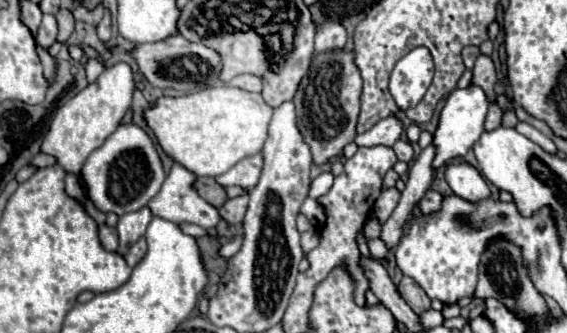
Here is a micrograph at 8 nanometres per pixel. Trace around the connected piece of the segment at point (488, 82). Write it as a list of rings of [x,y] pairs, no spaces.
[[[479,55],[477,57],[477,63],[473,67],[473,83],[479,85],[487,93],[489,101],[495,101],[493,87],[497,83],[497,71],[495,71],[493,59],[489,55]]]

